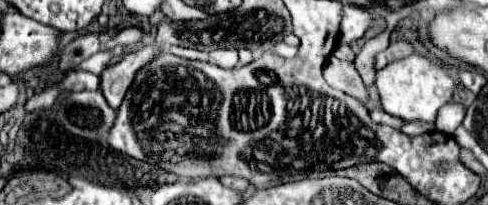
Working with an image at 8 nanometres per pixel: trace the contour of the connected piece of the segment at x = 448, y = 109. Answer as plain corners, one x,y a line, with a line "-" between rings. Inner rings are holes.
451,102
449,106
443,106
437,114
437,122
435,122
437,130
453,136
453,132
461,126
461,122
465,118
465,112
467,112
467,106
461,102

